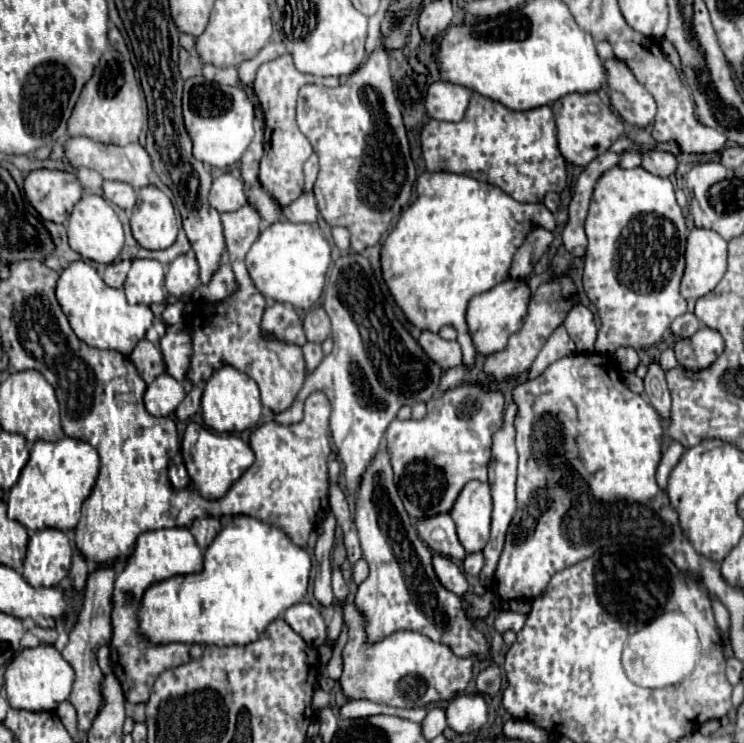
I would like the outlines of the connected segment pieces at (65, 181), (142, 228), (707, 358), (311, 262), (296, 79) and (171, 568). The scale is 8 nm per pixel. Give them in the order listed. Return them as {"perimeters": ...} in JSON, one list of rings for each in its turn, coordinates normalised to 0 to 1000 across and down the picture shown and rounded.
{"perimeters":[[[[46,229],[32,242],[32,261],[35,261],[40,275],[48,280],[48,285],[59,296],[67,296],[67,299],[75,299],[75,301],[86,301],[94,293],[99,275],[110,266],[110,248],[102,240],[102,234],[94,234],[94,231]]],[[[194,250],[175,293],[177,315],[196,336],[220,336],[239,318],[237,288],[228,266],[210,250]]],[[[941,441],[933,452],[911,458],[906,466],[911,490],[925,501],[954,495],[973,474],[973,458],[957,441]]],[[[387,296],[368,299],[339,328],[331,358],[339,380],[358,401],[417,417],[433,398],[438,366],[446,358],[446,334],[422,301],[395,301]]],[[[382,73],[366,83],[349,89],[341,110],[341,127],[349,135],[349,143],[358,156],[358,175],[355,175],[355,210],[349,215],[349,248],[352,253],[379,277],[395,272],[409,253],[409,234],[406,223],[419,207],[419,197],[409,180],[403,180],[398,167],[398,135],[401,121],[411,113],[433,113],[433,116],[452,116],[454,105],[425,105],[417,100],[406,100],[398,94],[392,75]]],[[[218,711],[188,719],[183,727],[180,746],[169,756],[167,767],[156,775],[153,783],[153,802],[151,802],[151,859],[148,859],[148,888],[153,910],[161,915],[167,937],[177,948],[199,945],[202,929],[212,907],[218,907],[226,899],[245,896],[255,888],[255,869],[242,864],[228,867],[204,867],[199,856],[188,851],[185,843],[185,826],[191,818],[194,797],[231,775],[242,773],[263,773],[272,767],[274,746],[266,738],[261,721],[253,711]]]]}

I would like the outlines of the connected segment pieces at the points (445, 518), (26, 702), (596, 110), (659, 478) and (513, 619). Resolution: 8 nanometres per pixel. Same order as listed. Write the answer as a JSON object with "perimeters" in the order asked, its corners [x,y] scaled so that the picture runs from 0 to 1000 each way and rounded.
{"perimeters":[[[[586,692],[581,697],[567,697],[559,703],[559,713],[562,713],[562,721],[583,743],[597,746],[610,754],[624,754],[629,748],[617,729],[613,708],[605,692]]],[[[54,867],[48,872],[32,872],[16,888],[5,907],[5,926],[11,934],[11,948],[16,953],[38,956],[38,958],[67,958],[75,956],[81,945],[94,937],[99,918],[97,896],[83,886],[83,880],[65,867]]],[[[763,127],[742,140],[750,172],[750,199],[763,221],[790,223],[804,207],[812,207],[823,191],[839,180],[839,167],[831,153],[809,135],[806,127]]],[[[901,595],[898,603],[892,606],[890,619],[887,619],[887,627],[884,627],[884,633],[882,633],[882,649],[884,649],[884,654],[887,654],[890,659],[895,659],[898,638],[901,638],[901,633],[909,627],[909,622],[914,619],[917,608],[919,608],[919,603],[917,603],[911,595]]],[[[669,821],[669,829],[667,829],[667,837],[664,837],[664,845],[669,851],[680,851],[680,848],[699,848],[707,837],[707,829],[702,826],[694,826],[694,824],[685,824],[685,821]]]]}

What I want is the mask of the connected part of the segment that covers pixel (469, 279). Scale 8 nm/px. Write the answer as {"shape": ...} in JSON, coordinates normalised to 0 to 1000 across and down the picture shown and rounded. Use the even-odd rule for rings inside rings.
{"shape":[[[567,231],[559,245],[559,269],[540,285],[530,310],[513,328],[511,358],[513,374],[532,404],[535,415],[543,425],[565,444],[575,444],[589,450],[594,439],[610,439],[616,447],[616,460],[621,468],[622,490],[632,498],[640,487],[640,471],[634,466],[633,452],[626,441],[626,412],[634,398],[664,388],[677,380],[683,371],[683,361],[688,345],[702,331],[712,304],[728,304],[745,312],[747,299],[742,285],[731,275],[699,275],[688,264],[683,264],[669,250],[656,245],[637,242],[624,234],[610,231]]]}

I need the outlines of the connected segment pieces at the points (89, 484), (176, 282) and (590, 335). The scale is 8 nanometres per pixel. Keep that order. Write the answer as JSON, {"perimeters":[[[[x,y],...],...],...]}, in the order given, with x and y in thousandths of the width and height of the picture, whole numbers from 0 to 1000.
{"perimeters":[[[[83,590],[75,595],[51,592],[43,600],[43,616],[32,627],[22,654],[16,654],[11,668],[11,697],[27,703],[40,716],[75,711],[94,713],[102,711],[108,700],[108,686],[113,673],[124,665],[134,633],[132,608],[110,592]]],[[[258,339],[242,342],[226,361],[223,390],[231,398],[245,398],[245,396],[255,396],[263,385],[266,385],[263,345]]],[[[774,409],[763,420],[763,425],[758,431],[758,439],[761,439],[766,455],[774,460],[774,471],[780,476],[798,474],[804,439],[801,439],[801,431],[798,431],[798,423],[796,423],[793,415],[788,415],[785,409]]]]}

